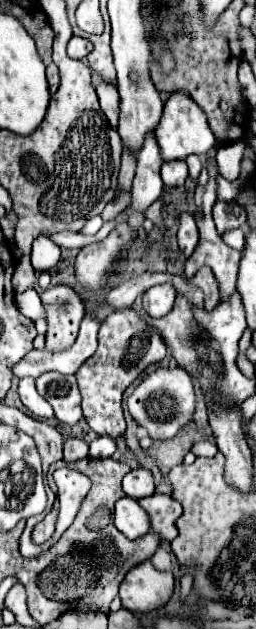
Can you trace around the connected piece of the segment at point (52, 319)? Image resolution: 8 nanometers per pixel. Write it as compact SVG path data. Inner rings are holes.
M67 285L49 287L41 293L47 311L47 351L59 353L73 345L77 339L79 323L85 315L85 305L77 293Z

